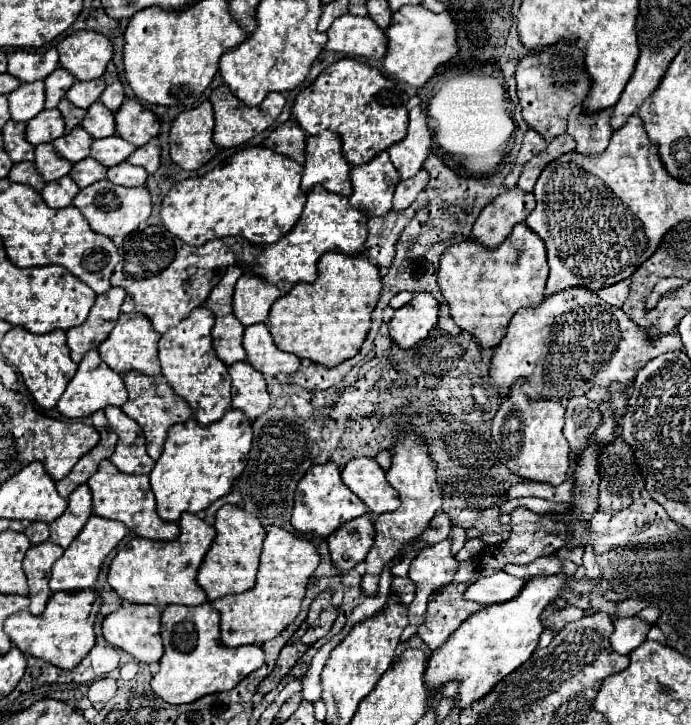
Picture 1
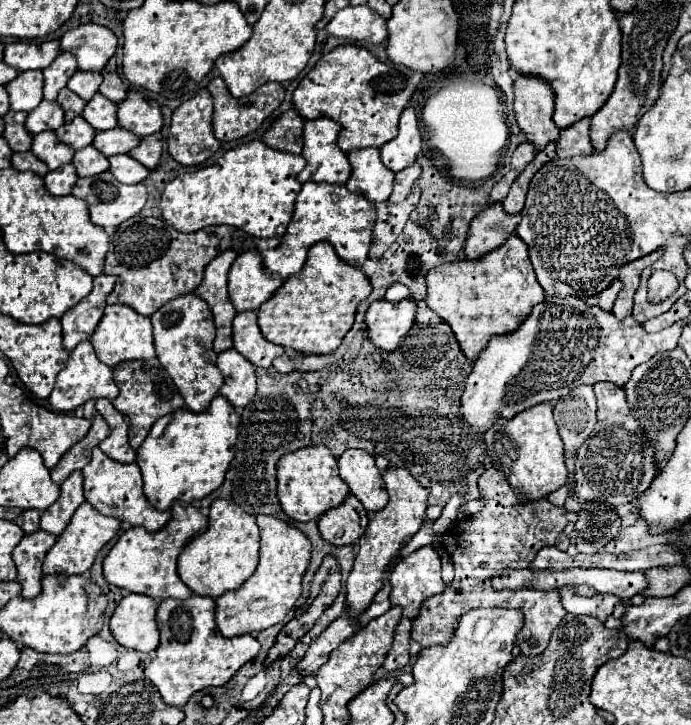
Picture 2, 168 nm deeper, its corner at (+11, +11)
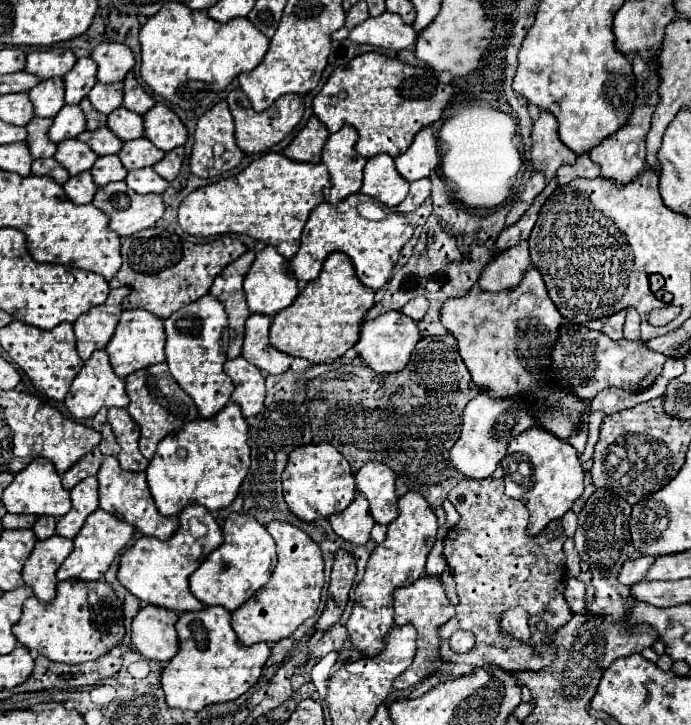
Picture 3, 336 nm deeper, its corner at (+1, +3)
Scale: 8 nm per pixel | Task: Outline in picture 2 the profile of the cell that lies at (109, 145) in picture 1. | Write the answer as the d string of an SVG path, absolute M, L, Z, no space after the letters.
M112 128L112 130L100 130L94 136L92 146L100 150L104 156L114 154L128 154L136 144L140 144L140 138L132 132L126 132L124 128Z

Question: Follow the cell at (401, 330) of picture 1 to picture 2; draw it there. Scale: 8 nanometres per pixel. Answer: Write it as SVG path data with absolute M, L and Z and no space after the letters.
M404 298L400 302L380 300L374 302L366 312L368 338L374 346L392 352L402 336L412 328L416 316L416 300Z

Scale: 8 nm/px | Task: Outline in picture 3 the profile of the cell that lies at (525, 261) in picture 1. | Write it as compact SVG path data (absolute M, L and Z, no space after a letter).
M530 268L514 290L496 294L470 290L462 298L448 300L442 306L442 324L458 340L458 354L480 390L490 390L496 398L526 398L536 426L564 442L574 436L588 402L550 382L550 352L564 318L548 298L536 268Z

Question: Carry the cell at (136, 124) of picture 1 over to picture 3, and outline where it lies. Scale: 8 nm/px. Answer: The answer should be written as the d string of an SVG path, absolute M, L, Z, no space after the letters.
M156 104L150 112L144 114L144 128L146 138L164 152L184 146L188 140L186 126L166 104Z

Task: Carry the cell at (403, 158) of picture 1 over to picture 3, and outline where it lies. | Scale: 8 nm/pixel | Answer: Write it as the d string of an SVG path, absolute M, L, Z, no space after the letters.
M432 126L422 128L418 132L418 136L414 138L412 146L404 154L394 158L394 162L396 162L396 170L408 182L428 178L436 170L436 166L440 164L438 140L434 136Z

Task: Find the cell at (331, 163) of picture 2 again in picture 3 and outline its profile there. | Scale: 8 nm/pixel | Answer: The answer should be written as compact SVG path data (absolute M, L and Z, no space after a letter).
M342 126L336 134L330 134L328 142L324 144L322 162L328 166L332 182L332 188L324 190L324 198L330 204L338 204L362 188L362 168L366 164L366 158L354 150L356 142L356 128Z

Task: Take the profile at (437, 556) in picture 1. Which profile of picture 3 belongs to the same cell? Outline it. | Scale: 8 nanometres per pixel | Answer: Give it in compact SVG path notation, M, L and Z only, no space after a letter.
M422 576L414 584L404 586L404 588L398 588L394 592L394 624L412 624L416 628L416 632L418 632L418 640L416 640L418 652L416 652L414 662L410 664L410 668L394 680L394 688L396 690L412 688L420 680L436 674L442 668L444 662L442 662L440 652L438 652L438 628L442 624L446 624L454 614L456 614L454 612L454 606L446 598L444 588L442 588L442 582L438 578Z

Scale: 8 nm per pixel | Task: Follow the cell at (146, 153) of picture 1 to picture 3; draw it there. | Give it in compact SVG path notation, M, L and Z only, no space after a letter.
M176 148L176 150L166 152L164 160L160 160L160 164L154 164L152 168L154 168L164 180L172 182L172 180L178 176L178 172L180 172L182 162L184 162L184 148Z

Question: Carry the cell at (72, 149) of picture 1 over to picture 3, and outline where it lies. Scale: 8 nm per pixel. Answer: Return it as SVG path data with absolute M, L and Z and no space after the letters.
M102 126L94 132L82 132L78 136L82 142L86 142L98 156L108 156L108 154L118 154L118 148L122 148L122 140L110 132L108 126Z

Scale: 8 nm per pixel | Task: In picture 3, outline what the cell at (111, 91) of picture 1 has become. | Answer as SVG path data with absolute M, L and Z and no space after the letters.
M130 72L124 80L124 108L144 116L154 104L156 104L156 100L140 86L134 72Z

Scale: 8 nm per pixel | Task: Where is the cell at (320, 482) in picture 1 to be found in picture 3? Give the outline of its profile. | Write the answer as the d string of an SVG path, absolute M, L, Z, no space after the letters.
M328 442L308 444L290 452L290 460L282 472L284 500L288 508L306 522L328 518L342 512L356 496L356 484L346 458Z

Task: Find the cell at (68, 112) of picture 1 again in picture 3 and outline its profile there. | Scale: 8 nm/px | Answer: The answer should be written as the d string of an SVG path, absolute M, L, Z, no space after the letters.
M84 98L82 102L80 102L80 108L84 110L84 114L86 114L86 120L88 120L88 130L98 130L98 128L102 128L104 124L106 124L106 116L104 114L98 114L96 110L94 110L94 106L90 104L90 100L88 98Z

